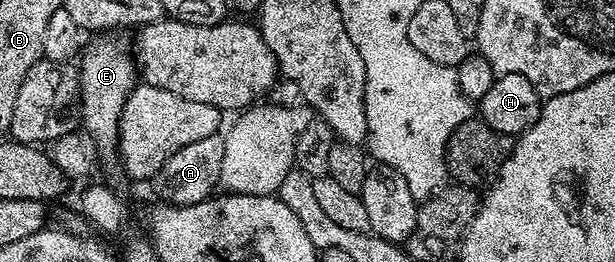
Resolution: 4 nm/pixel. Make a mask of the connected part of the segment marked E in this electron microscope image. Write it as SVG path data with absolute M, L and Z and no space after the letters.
M101 35L98 41L93 41L84 46L79 57L79 72L81 74L81 120L80 124L85 125L84 132L94 146L113 145L119 141L119 130L121 127L121 112L129 98L129 92L139 81L139 70L134 58L125 54L125 49L117 41L112 41L112 36Z

